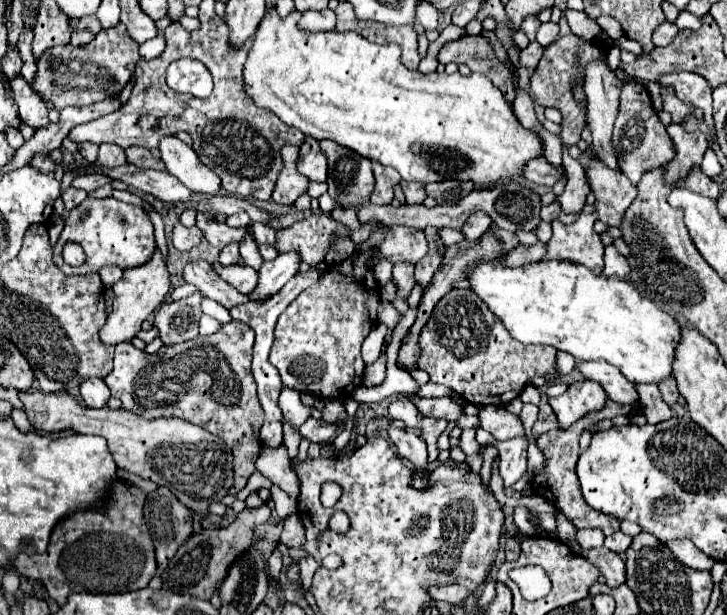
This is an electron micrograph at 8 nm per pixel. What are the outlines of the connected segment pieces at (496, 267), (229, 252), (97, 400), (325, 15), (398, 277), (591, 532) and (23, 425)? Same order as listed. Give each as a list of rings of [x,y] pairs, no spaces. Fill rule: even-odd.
[[[503,258],[469,264],[467,280],[469,290],[503,322],[511,338],[521,344],[543,344],[569,352],[579,362],[577,370],[583,378],[601,384],[613,402],[633,404],[639,398],[633,384],[659,384],[671,376],[671,362],[681,328],[673,316],[639,296],[627,280],[605,278],[581,264],[557,260],[509,268],[503,264]]]
[[[237,242],[227,244],[227,246],[219,252],[219,262],[221,262],[223,266],[231,266],[237,258],[239,258],[239,244],[237,244]]]
[[[87,378],[87,380],[83,380],[79,390],[81,390],[83,402],[89,408],[103,408],[107,404],[107,400],[111,398],[109,388],[105,386],[105,382],[101,378]]]
[[[321,10],[321,12],[303,12],[303,18],[299,20],[299,26],[305,30],[335,30],[335,12],[333,10]]]
[[[395,264],[393,266],[393,280],[397,284],[397,296],[393,300],[393,306],[397,308],[399,314],[405,314],[409,304],[407,298],[413,290],[413,266],[405,266],[405,264]]]
[[[597,528],[577,530],[577,536],[575,536],[575,538],[577,538],[579,546],[583,546],[585,550],[589,550],[589,548],[597,548],[597,546],[603,546],[603,540],[605,540],[603,532],[597,530]]]
[[[13,410],[13,414],[11,414],[11,418],[13,418],[13,422],[15,422],[15,426],[21,430],[21,432],[31,432],[33,430],[33,426],[29,424],[29,420],[27,420],[27,416],[25,416],[25,412],[21,412],[21,410]]]

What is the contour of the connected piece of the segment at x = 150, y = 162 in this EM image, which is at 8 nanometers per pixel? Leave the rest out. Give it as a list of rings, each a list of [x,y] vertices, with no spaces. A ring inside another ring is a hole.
[[[133,146],[133,148],[127,148],[125,154],[127,154],[127,162],[129,162],[129,164],[135,164],[135,166],[139,166],[139,168],[165,170],[165,164],[161,162],[161,158],[155,158],[155,156],[153,156],[149,150],[145,150],[145,148]]]

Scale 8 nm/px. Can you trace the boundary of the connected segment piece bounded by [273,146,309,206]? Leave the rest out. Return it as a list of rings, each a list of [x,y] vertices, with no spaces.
[[[285,146],[281,150],[285,166],[283,166],[277,186],[273,190],[273,200],[279,204],[285,204],[285,206],[291,206],[309,188],[309,180],[297,172],[297,154],[299,154],[299,150],[295,146]]]

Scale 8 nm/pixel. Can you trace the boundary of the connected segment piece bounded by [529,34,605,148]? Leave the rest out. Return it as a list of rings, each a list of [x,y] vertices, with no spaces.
[[[569,34],[569,36],[561,36],[559,40],[555,40],[551,46],[547,46],[543,50],[543,58],[539,62],[539,66],[535,68],[535,74],[531,76],[531,96],[539,106],[551,106],[557,108],[561,112],[561,144],[565,148],[575,146],[581,140],[581,130],[585,128],[585,112],[577,106],[573,94],[571,94],[571,86],[573,82],[583,82],[585,78],[585,66],[591,60],[597,58],[605,58],[605,50],[597,44],[597,42],[583,42],[581,38]]]

